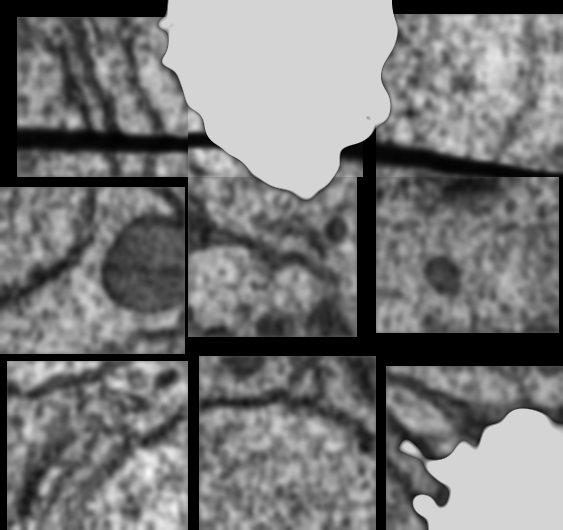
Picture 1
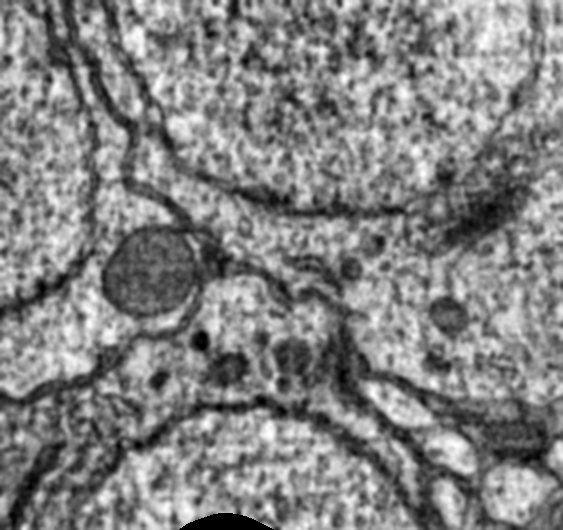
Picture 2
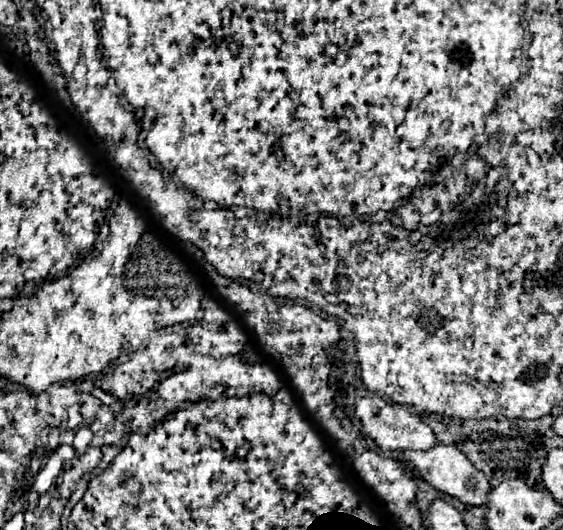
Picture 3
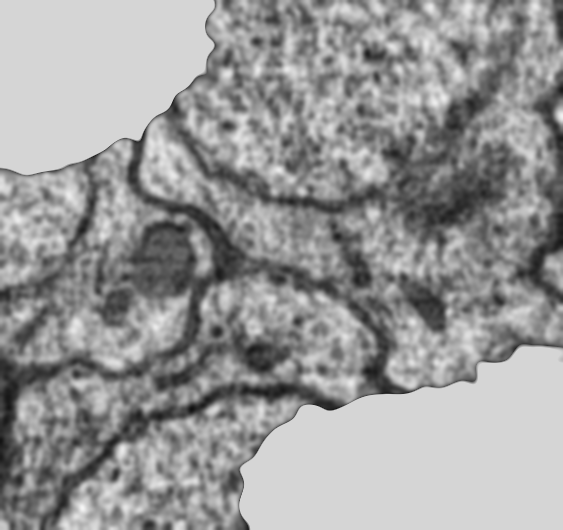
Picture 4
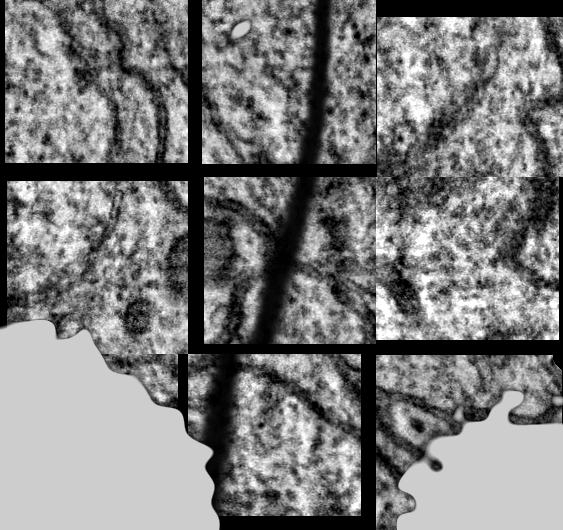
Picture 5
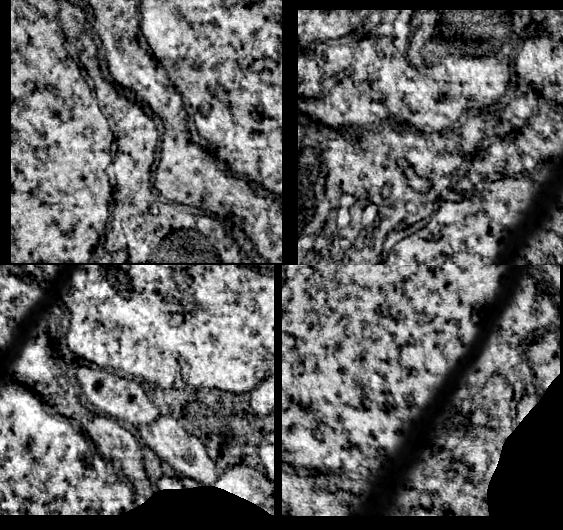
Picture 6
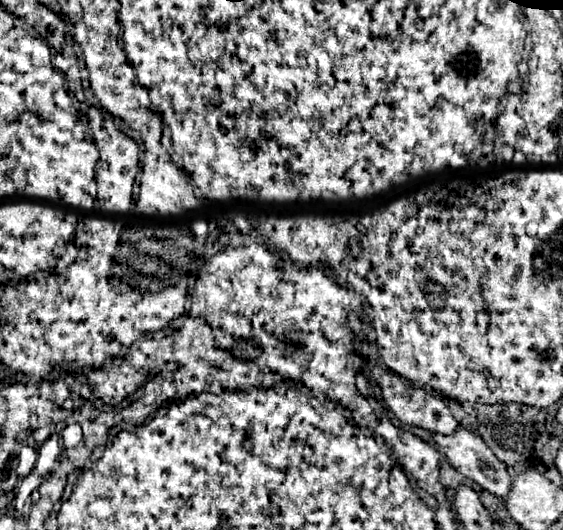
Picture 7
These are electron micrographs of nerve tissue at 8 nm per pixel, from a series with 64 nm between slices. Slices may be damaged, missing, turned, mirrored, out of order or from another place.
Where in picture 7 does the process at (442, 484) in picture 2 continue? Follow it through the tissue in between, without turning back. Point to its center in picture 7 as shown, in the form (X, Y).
(471, 511)

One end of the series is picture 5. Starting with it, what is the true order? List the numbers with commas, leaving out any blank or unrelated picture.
5, 4, 6, 7, 3, 1, 2

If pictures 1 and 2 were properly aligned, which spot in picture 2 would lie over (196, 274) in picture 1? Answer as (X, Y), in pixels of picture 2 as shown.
(214, 302)

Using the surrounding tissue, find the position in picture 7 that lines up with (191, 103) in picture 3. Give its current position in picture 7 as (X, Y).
(205, 109)

